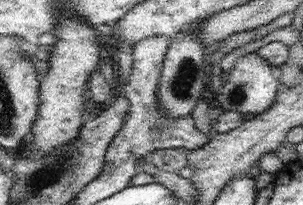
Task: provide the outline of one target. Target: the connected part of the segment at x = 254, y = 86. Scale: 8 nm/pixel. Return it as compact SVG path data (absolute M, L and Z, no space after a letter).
M257 51L237 57L229 72L229 81L221 87L220 96L217 97L219 106L225 111L237 111L250 118L266 111L274 103L280 84L273 77L271 66Z

